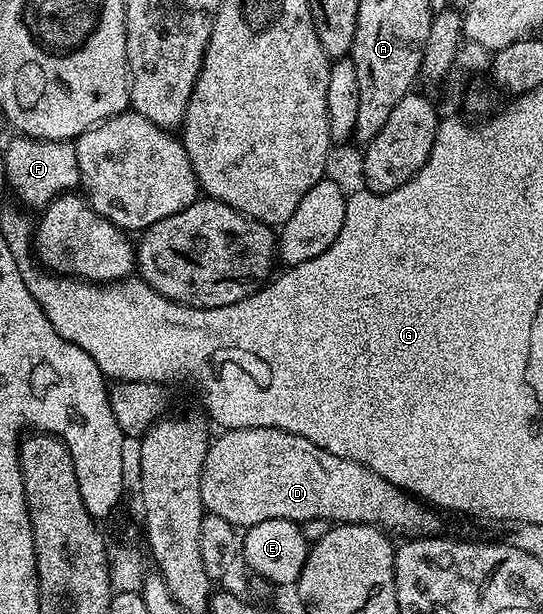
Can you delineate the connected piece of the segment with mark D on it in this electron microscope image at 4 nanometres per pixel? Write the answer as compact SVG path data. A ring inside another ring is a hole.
M272 427L224 430L210 440L205 465L201 473L201 497L203 506L217 517L225 517L234 527L246 529L261 521L291 519L300 525L311 519L328 519L332 525L340 523L364 523L380 527L392 536L406 537L408 540L429 539L440 534L443 523L436 508L407 494L401 487L395 487L385 477L373 473L357 461L337 457L337 453L325 453L313 441L285 433Z

